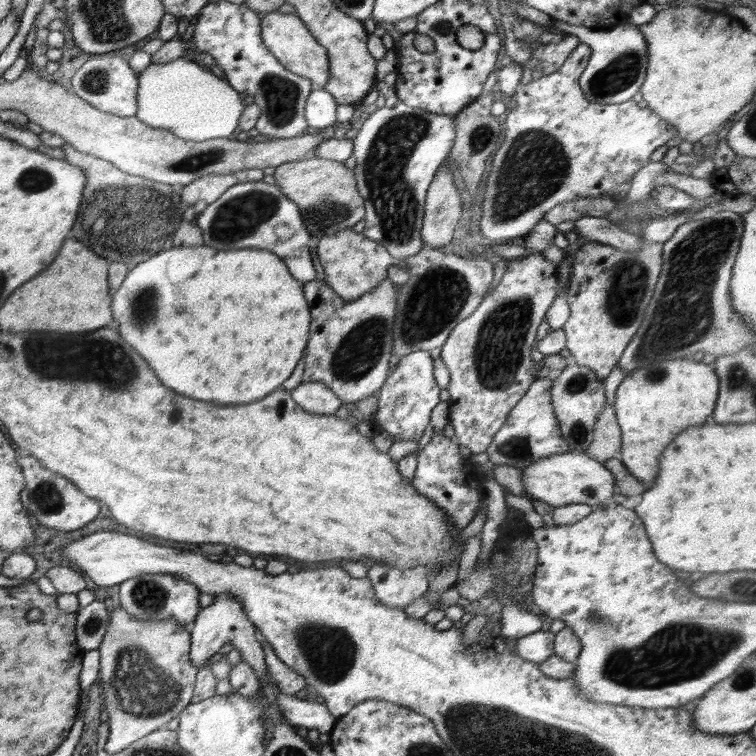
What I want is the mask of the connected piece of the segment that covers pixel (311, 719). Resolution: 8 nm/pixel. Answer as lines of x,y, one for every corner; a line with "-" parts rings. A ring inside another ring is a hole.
282,691
276,692
276,698
285,720
294,726
302,727
304,731
316,728
319,733
328,733
337,721
321,703
298,699

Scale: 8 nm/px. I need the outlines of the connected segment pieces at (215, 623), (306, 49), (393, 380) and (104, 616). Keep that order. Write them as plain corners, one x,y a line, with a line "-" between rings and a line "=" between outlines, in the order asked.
228,594
216,595
212,603
198,613
196,621
190,625
190,628
190,660
192,660
192,666
196,666
196,668
201,667
212,656
218,653
220,645
231,641
234,648
240,651
244,662
252,666
252,670
254,670
259,681
264,680
266,676
270,676
268,666
266,665
266,661
264,661
262,645
256,638
257,629
248,620
248,616
246,616
240,600
236,600
234,596
228,596
=
279,11
262,14
260,34
264,45
290,72
310,79
324,87
330,81
330,61
327,50
318,41
302,20
295,14
281,14
=
430,351
411,352
401,358
396,370
391,372
383,387
376,393
378,409
374,413
375,432
388,432
393,442
399,440
419,441
432,414
432,409
441,402
441,389
434,377
434,360
=
100,601
78,609
76,612
75,634
80,649
96,650
103,642
110,620
110,610

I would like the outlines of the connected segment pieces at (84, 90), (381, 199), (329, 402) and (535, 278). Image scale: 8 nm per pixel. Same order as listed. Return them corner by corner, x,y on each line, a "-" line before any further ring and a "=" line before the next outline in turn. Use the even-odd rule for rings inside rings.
113,53
89,55
71,78
70,91
102,112
126,118
135,116
138,110
138,81
138,73
122,56
114,56
=
380,81
377,84
377,90
379,91
379,94
382,93
384,95
385,104
381,108
376,109
374,113
370,114
366,120
360,121
358,124
358,133
353,139
354,151
351,155
356,159
356,166
354,166
353,174
354,178
356,179
358,192
365,200
364,220
366,223
362,233
364,233
364,235
366,235
370,240
375,240
377,243
383,244
388,253
390,253
392,257
396,258
396,260
401,263
402,260
416,255
416,253
422,249
422,245
424,245
424,242
421,238
421,228
423,227
426,193
430,183
432,182
432,179
436,174
436,170
438,170
442,164
445,164
449,158
451,152
450,150
456,138
456,131
454,130
454,118
456,118
456,115
436,114
424,109
409,107
407,104
401,103
400,100
397,99
395,94
395,85
389,86
384,81
=
302,383
291,391
294,403
312,414
334,415
342,402
324,384
=
542,254
524,255
511,259
496,288
484,296
478,308
466,320
455,323
444,346
440,359
450,374
447,387
450,393
449,425
454,428
459,445
466,446
472,454
484,452
506,423
508,413
525,396
535,382
535,368
530,350
536,344
536,330
552,306
557,292
557,265
549,262

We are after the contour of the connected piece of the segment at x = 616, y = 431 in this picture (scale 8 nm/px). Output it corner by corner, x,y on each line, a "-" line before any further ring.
606,404
593,431
593,441
588,445
587,454
601,463
618,457
621,448
621,431
617,424
615,408

